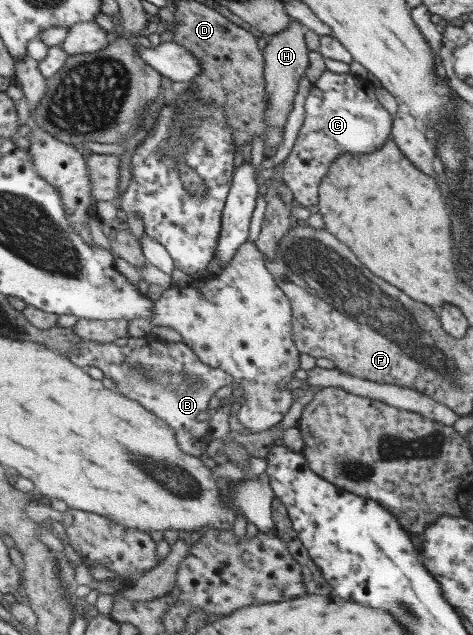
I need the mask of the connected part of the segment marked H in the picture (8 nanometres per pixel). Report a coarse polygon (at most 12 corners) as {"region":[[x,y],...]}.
{"region":[[290,16],[266,56],[267,135],[278,147],[309,67],[306,27]]}

